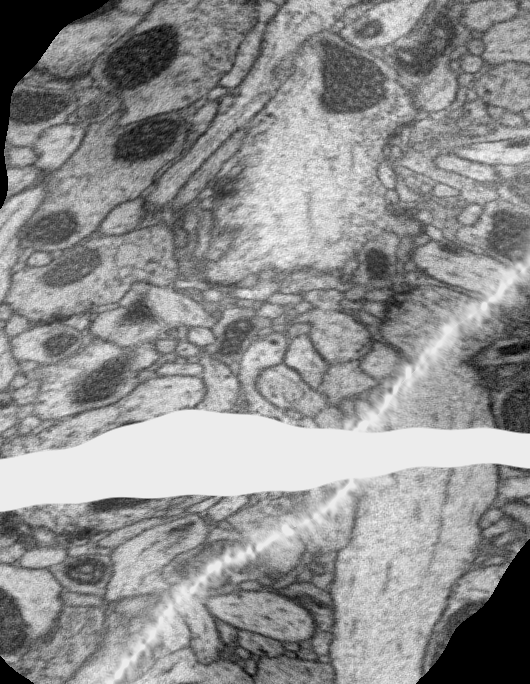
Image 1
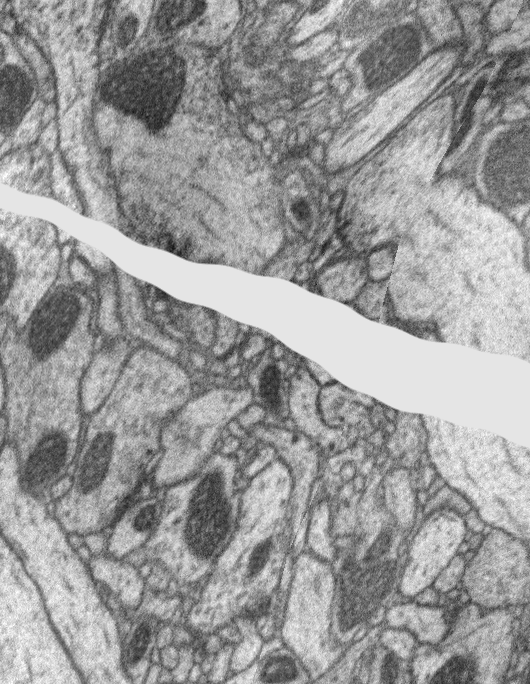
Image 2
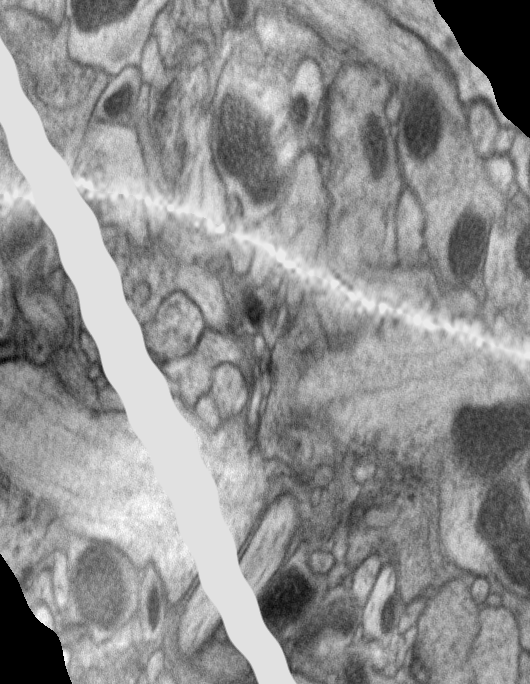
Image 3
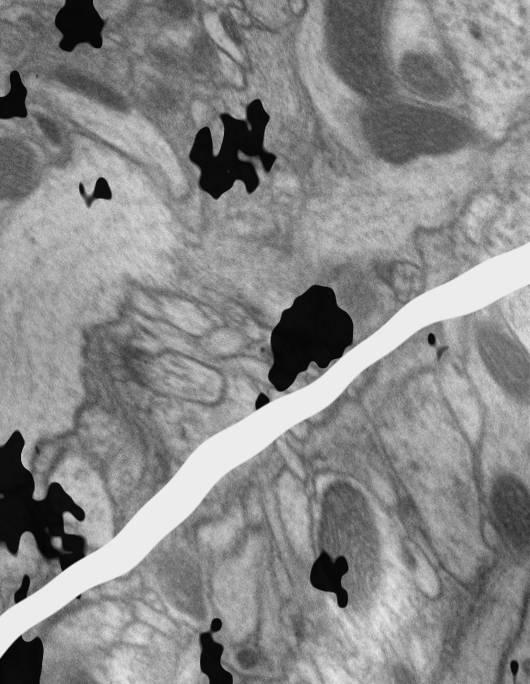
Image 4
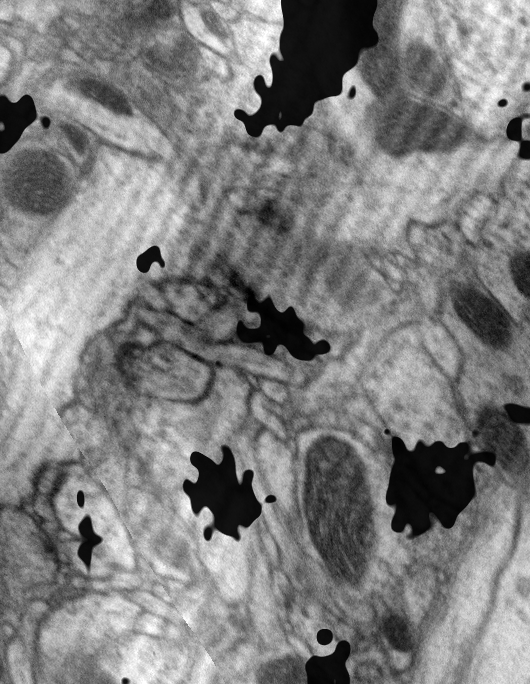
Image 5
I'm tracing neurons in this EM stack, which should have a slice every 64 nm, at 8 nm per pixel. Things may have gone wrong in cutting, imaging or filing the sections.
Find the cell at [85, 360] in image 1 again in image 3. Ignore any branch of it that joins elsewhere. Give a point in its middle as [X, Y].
[254, 142]

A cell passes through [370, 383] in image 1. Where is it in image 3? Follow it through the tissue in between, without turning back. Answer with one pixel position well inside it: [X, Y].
[193, 373]

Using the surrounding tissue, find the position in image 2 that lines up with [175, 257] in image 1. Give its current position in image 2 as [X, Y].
[180, 361]

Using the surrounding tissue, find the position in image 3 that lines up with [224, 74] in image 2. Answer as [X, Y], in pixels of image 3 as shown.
[421, 492]

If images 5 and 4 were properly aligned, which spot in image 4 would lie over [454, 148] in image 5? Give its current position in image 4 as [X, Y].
[465, 151]

